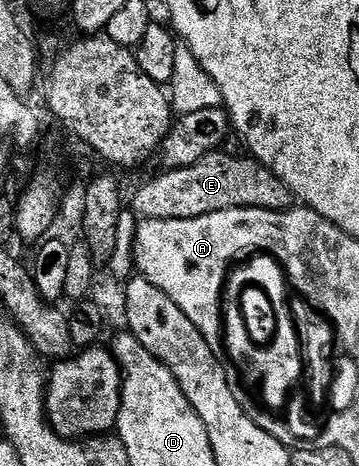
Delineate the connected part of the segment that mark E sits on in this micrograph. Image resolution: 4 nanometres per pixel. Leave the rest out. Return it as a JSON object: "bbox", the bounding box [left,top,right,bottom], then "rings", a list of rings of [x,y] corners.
{"bbox":[130,152,294,221],"rings":[[[217,152],[206,156],[202,160],[198,160],[198,164],[194,164],[190,168],[182,168],[181,170],[166,170],[157,173],[157,178],[152,178],[136,195],[132,198],[130,203],[130,209],[140,220],[154,221],[154,220],[190,220],[191,218],[197,218],[198,216],[206,216],[210,212],[222,212],[223,210],[229,210],[230,208],[262,208],[263,210],[286,210],[293,205],[294,195],[292,189],[283,182],[277,174],[267,170],[266,167],[260,165],[255,158],[251,156],[243,156],[244,158],[235,158],[232,154],[224,154],[225,152]]]}

